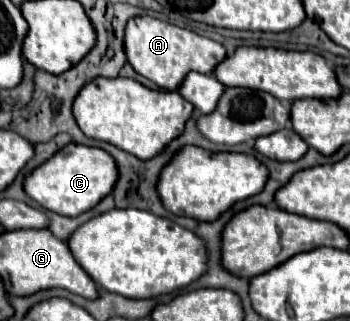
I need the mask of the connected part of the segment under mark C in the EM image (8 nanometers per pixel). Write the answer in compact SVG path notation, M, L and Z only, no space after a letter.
M70 142L58 152L54 152L52 158L48 158L44 164L40 164L38 168L30 170L24 176L24 192L50 212L64 216L78 216L90 210L94 204L98 204L102 196L112 192L116 176L118 170L110 154L106 154L100 148Z

